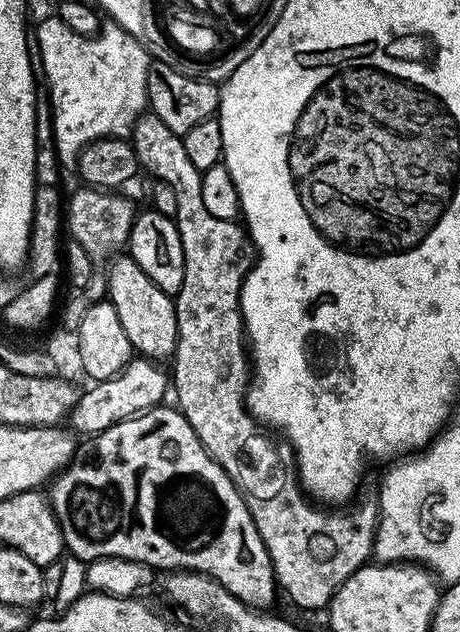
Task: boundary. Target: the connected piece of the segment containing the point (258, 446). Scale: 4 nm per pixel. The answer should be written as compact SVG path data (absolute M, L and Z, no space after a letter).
M143 114L136 121L134 128L131 129L129 137L131 145L135 148L135 153L139 159L140 165L144 169L147 168L155 175L154 179L162 184L173 186L173 194L177 194L177 214L173 218L177 230L181 234L181 250L185 258L185 278L181 282L181 290L173 297L175 301L175 313L177 314L177 346L173 363L175 363L175 376L173 372L173 396L177 401L177 407L183 416L189 422L189 426L193 426L193 430L197 434L197 438L201 438L201 446L211 455L219 465L225 470L225 474L233 482L233 486L237 486L237 490L241 494L241 498L245 502L245 506L249 510L249 514L253 518L253 522L257 526L257 534L261 534L261 542L265 542L265 550L269 550L269 558L273 562L273 570L275 571L275 582L280 589L283 588L291 595L291 600L299 608L323 608L326 609L330 605L331 599L335 596L335 591L343 585L358 568L364 567L372 559L373 549L375 547L375 529L379 526L379 509L374 499L367 500L364 504L356 503L355 509L352 512L343 512L347 510L324 510L322 507L316 506L309 499L306 492L303 491L299 483L299 473L295 462L295 451L291 448L291 443L282 435L276 434L270 427L264 426L247 411L247 386L249 383L249 345L245 339L243 331L243 315L239 309L239 295L243 289L243 280L251 271L252 264L255 263L257 256L253 251L250 235L242 223L226 220L225 218L213 218L213 214L209 214L209 210L205 210L205 202L201 198L201 178L202 172L197 170L197 166L193 166L193 162L189 162L189 153L185 151L182 136L173 134L173 130L169 130L169 126L165 126L165 122L161 122L161 118L157 118L154 114Z

